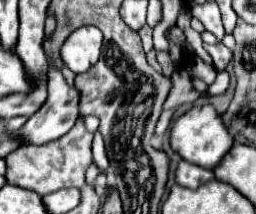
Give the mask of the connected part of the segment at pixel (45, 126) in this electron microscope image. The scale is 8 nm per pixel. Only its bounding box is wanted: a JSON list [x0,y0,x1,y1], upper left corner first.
[17,67,79,145]

